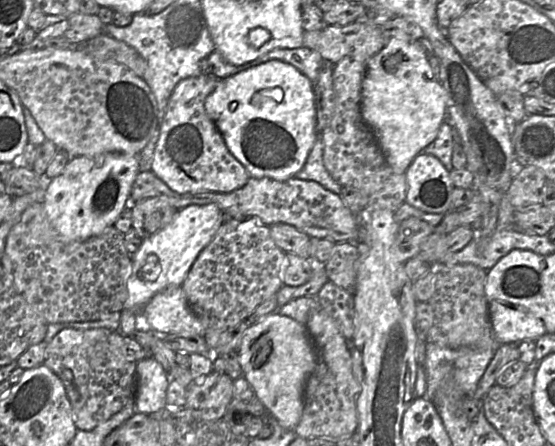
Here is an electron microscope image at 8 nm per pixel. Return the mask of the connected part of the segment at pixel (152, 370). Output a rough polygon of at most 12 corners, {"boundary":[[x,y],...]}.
{"boundary":[[149,355],[137,362],[136,413],[167,407],[170,379]]}

